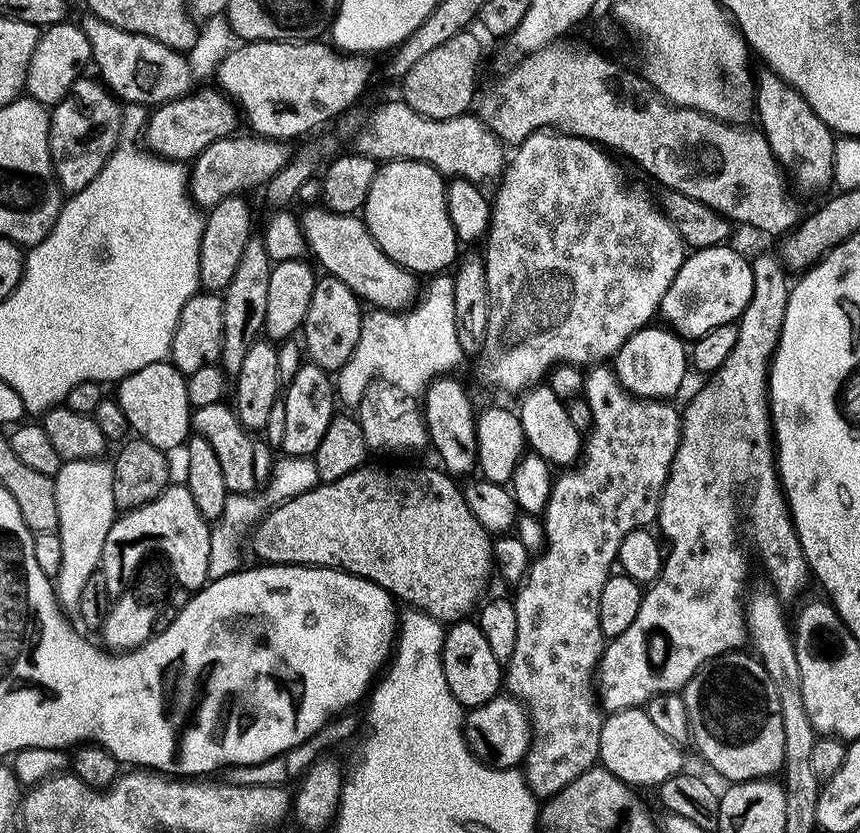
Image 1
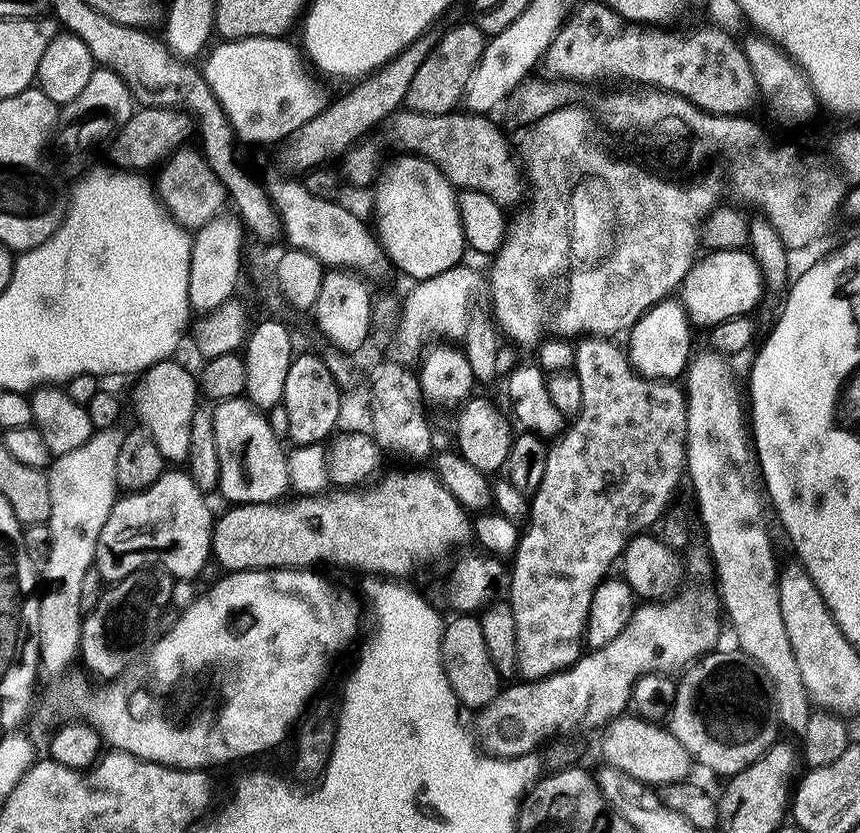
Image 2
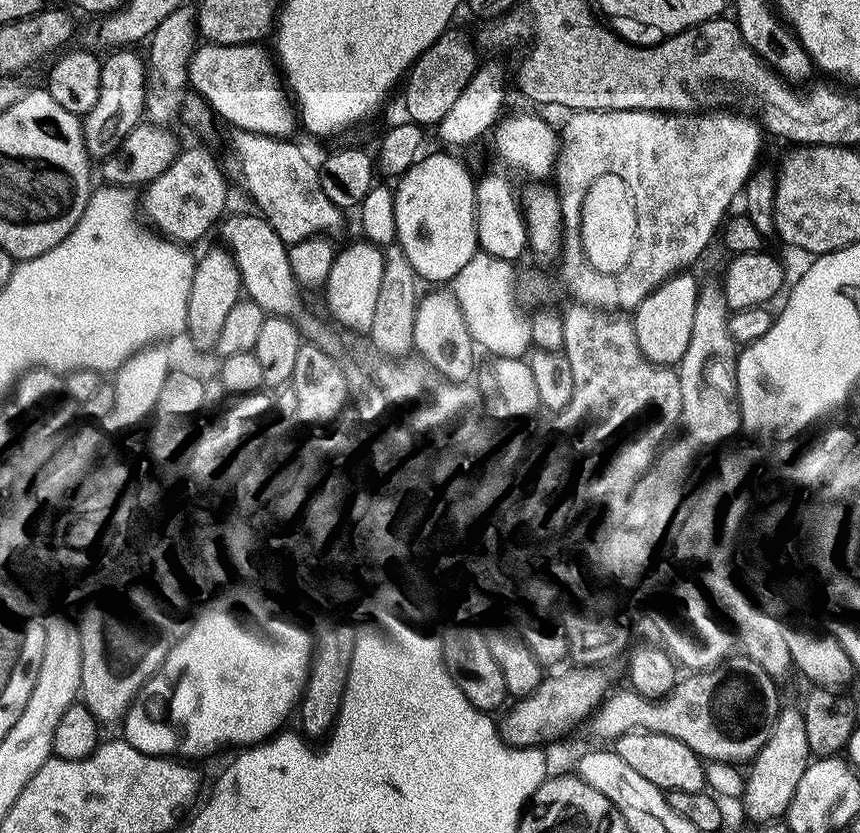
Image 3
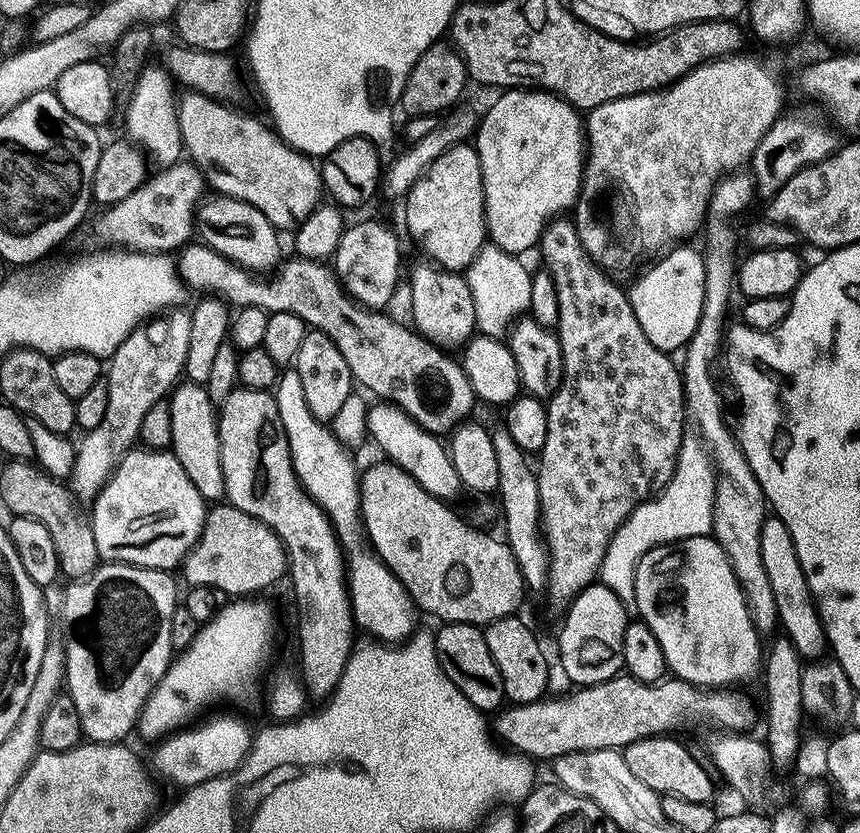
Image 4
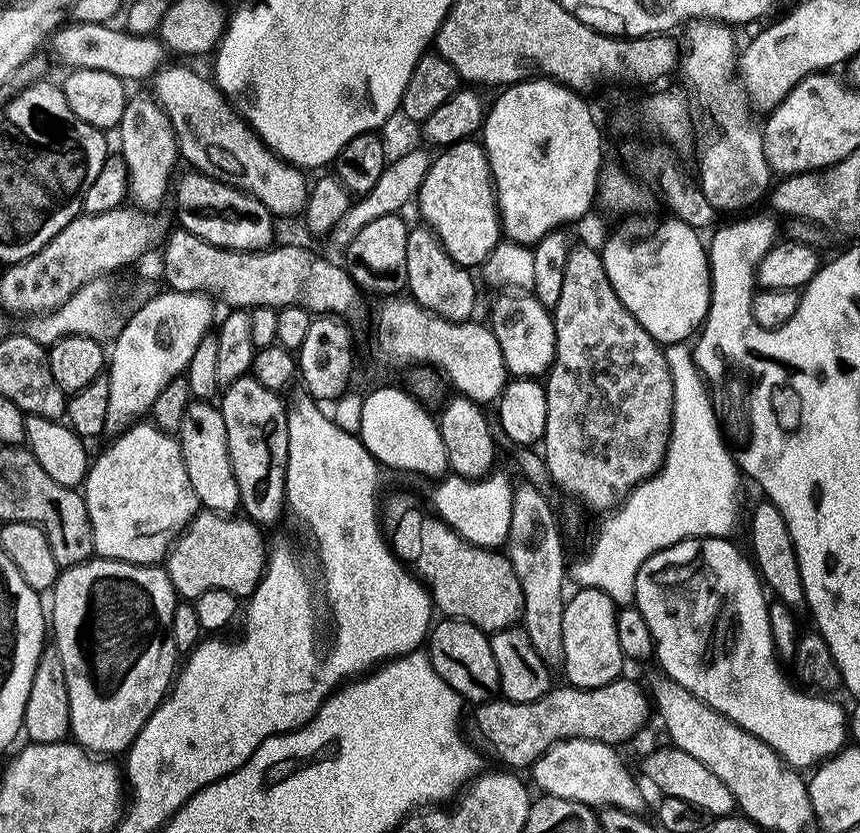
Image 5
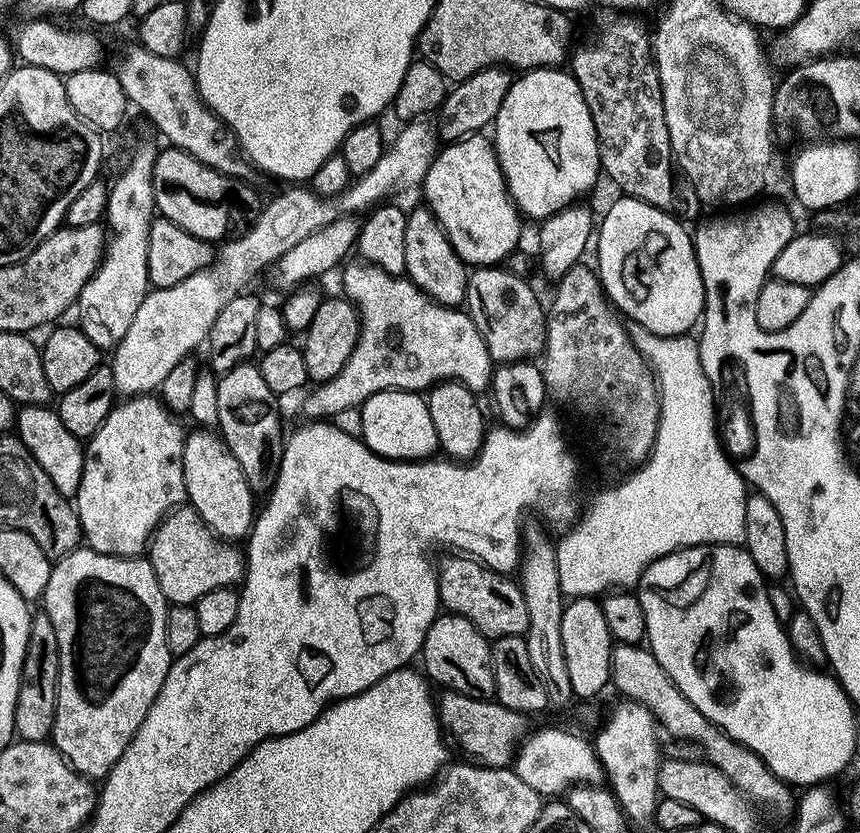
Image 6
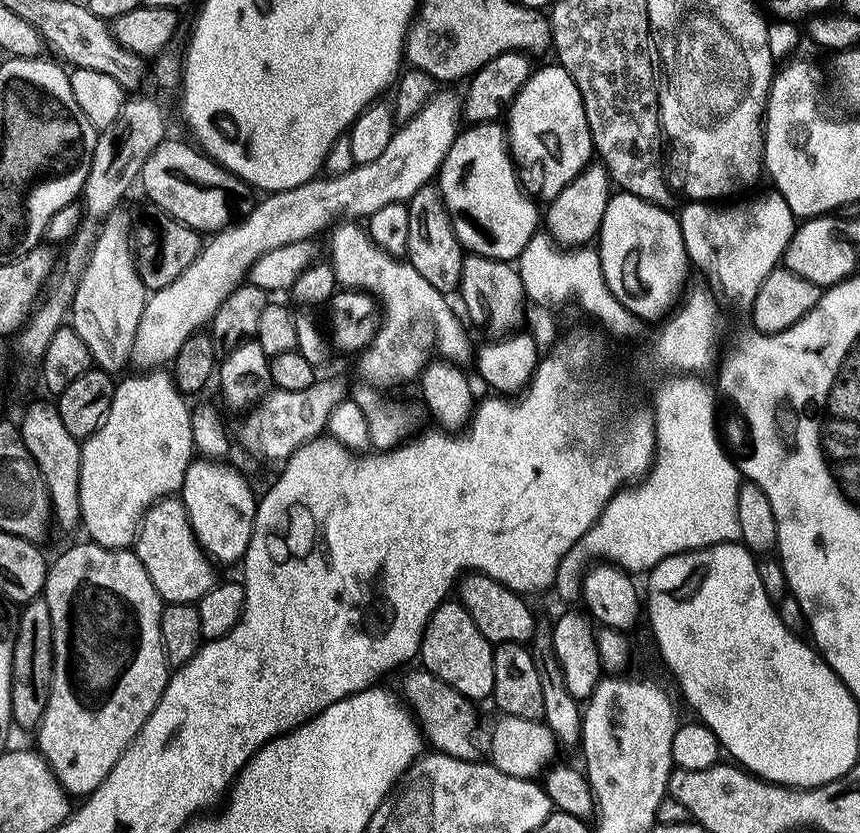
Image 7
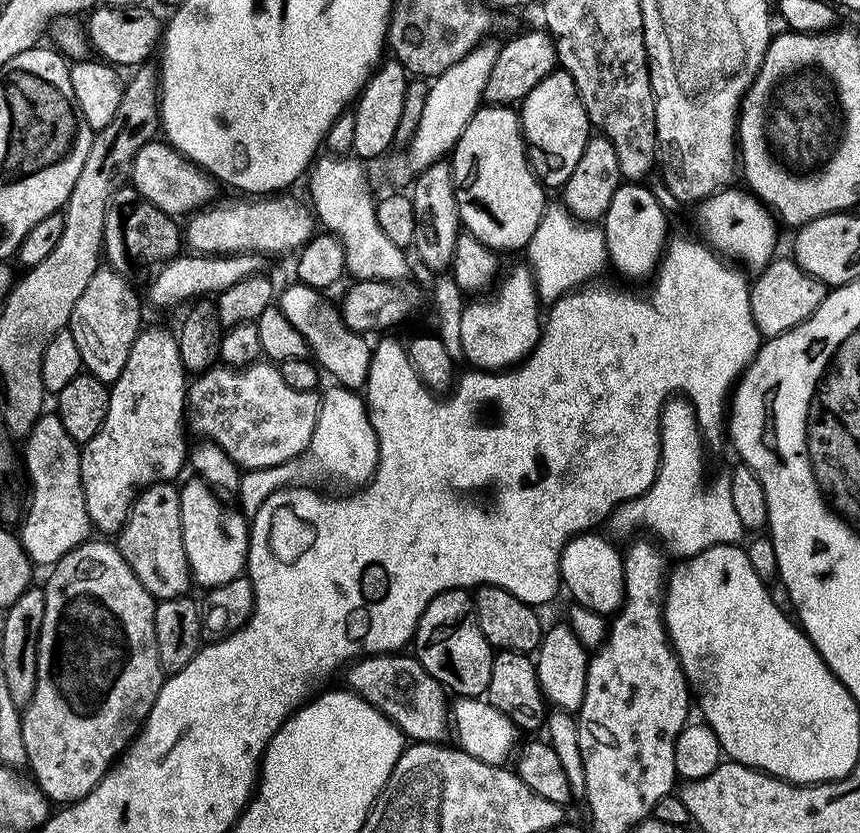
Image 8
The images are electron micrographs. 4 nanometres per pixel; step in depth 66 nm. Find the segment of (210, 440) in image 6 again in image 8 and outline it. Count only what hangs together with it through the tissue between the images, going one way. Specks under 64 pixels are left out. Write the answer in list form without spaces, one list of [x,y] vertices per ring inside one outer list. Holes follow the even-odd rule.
[[[191,479],[184,485],[181,483],[178,488],[182,546],[186,550],[191,583],[201,584],[202,589],[209,590],[245,575],[248,567],[250,520],[239,507],[227,508],[220,501],[223,499],[206,481]]]

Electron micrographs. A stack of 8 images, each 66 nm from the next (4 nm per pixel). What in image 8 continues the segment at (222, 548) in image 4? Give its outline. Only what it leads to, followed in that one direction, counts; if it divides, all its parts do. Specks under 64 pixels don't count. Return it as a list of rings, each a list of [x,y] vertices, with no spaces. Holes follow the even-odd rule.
[[[172,482],[149,484],[132,503],[132,509],[124,525],[115,537],[122,558],[134,570],[138,582],[146,586],[148,593],[157,601],[183,596],[190,588],[190,573],[186,562],[186,550],[182,546],[180,529],[180,501],[178,488]]]

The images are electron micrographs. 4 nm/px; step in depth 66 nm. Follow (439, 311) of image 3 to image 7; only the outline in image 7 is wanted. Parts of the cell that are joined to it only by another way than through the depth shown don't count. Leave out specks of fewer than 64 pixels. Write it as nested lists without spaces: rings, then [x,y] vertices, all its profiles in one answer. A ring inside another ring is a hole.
[[[435,183],[422,186],[422,190],[418,190],[418,194],[410,197],[406,203],[410,214],[406,238],[408,263],[414,266],[414,270],[418,270],[418,274],[422,274],[422,278],[426,278],[426,282],[430,282],[430,286],[434,286],[434,290],[445,294],[455,293],[460,286],[462,262],[466,253],[454,234],[452,215],[444,205],[439,187]]]

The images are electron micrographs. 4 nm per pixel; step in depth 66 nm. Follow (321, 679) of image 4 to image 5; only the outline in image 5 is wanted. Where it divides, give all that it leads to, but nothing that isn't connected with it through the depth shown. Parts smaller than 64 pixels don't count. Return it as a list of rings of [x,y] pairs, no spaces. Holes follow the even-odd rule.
[[[245,374],[225,387],[218,400],[220,413],[226,422],[226,442],[232,473],[238,482],[240,508],[247,519],[261,526],[274,523],[286,512],[288,409],[280,398],[277,393],[262,386],[262,382]]]

